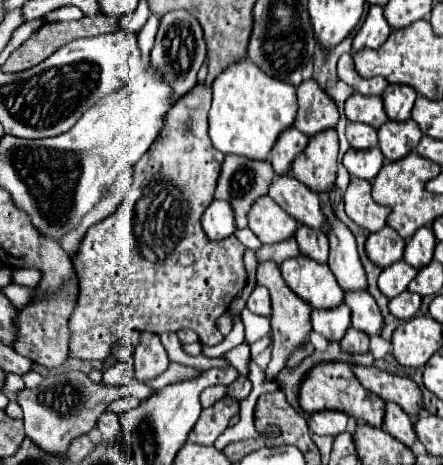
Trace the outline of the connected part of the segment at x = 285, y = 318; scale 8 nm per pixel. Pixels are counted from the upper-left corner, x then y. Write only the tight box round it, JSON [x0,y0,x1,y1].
[257,261,313,379]

